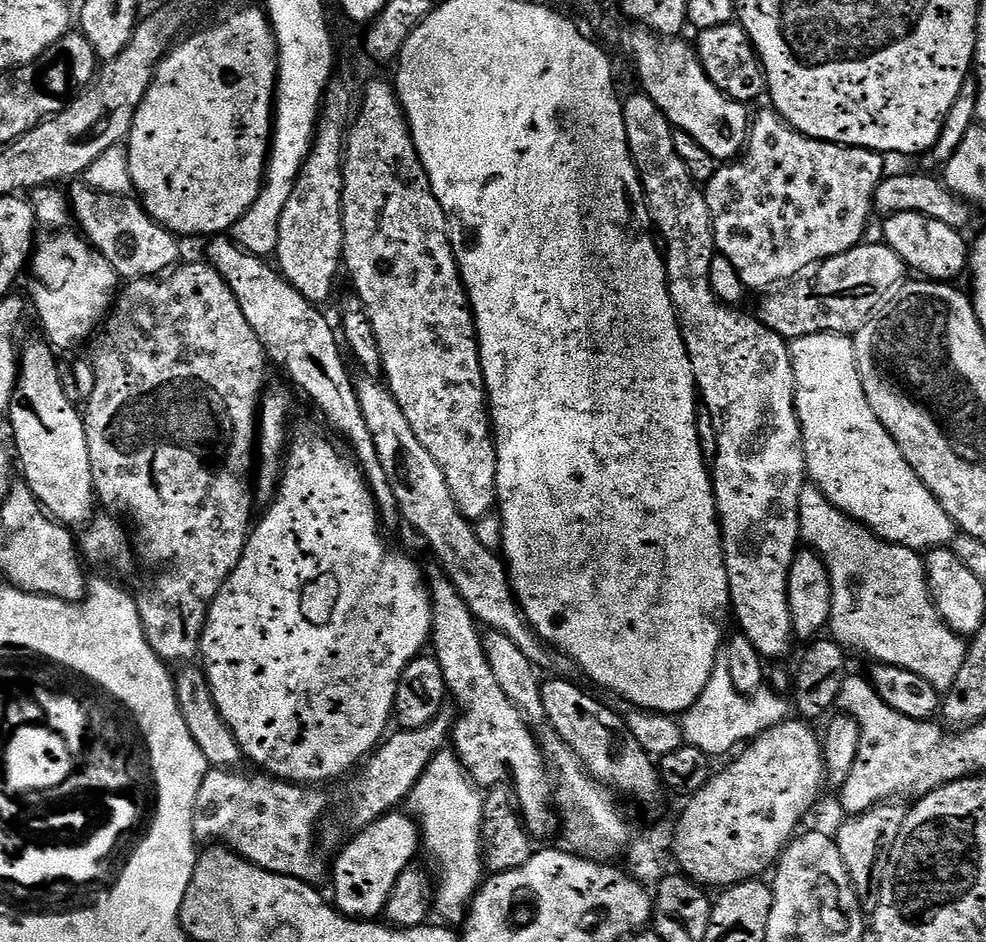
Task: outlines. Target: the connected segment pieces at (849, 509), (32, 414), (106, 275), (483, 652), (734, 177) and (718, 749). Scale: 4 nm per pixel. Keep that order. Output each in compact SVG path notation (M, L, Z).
M823 332L793 340L790 347L796 383L796 413L800 419L811 483L835 508L847 512L852 519L860 521L886 542L911 548L917 554L951 545L958 535L955 522L946 510L942 510L938 498L930 494L922 478L914 474L894 438L890 438L882 422L878 422L874 410L870 410L864 377L860 374L860 363L856 361L855 339L842 332Z
M48 347L48 348L32 348L32 349L30 349L30 350L29 350L29 352L28 352L28 353L26 353L26 354L25 354L25 356L24 356L24 353L23 353L23 356L22 356L22 359L21 359L21 360L20 360L20 361L19 361L19 364L18 364L18 379L17 379L17 382L16 382L16 391L15 391L15 392L13 392L13 393L12 393L12 407L11 407L11 409L10 409L10 417L11 417L11 416L12 416L12 436L13 436L13 438L14 438L14 439L16 439L16 452L17 452L17 453L16 453L16 452L15 452L15 455L16 455L16 456L17 456L17 457L18 457L18 460L19 460L19 456L18 456L18 455L20 455L20 460L21 460L21 462L22 462L22 463L24 463L24 472L25 472L25 474L26 474L26 475L28 475L28 477L26 477L26 480L27 480L27 483L28 483L28 484L29 484L29 485L31 485L31 489L32 489L32 492L33 492L33 493L34 493L34 494L35 494L35 495L36 495L36 498L37 498L37 500L39 500L39 502L40 502L40 504L41 504L41 505L42 505L42 506L43 506L43 508L45 508L45 509L46 509L46 511L47 511L47 513L48 513L48 515L49 515L49 516L51 516L51 517L52 517L52 519L53 519L53 520L55 520L55 521L57 521L57 522L59 522L59 523L61 523L61 524L63 524L63 525L64 525L64 527L65 527L65 528L67 528L67 529L69 529L69 530L77 530L77 529L76 529L76 528L80 528L80 527L81 527L81 528L80 528L80 529L83 529L83 528L84 528L84 527L85 527L85 526L87 526L87 525L89 525L89 524L91 524L91 523L92 523L92 521L93 521L93 519L94 519L94 513L92 513L92 500L93 500L93 501L94 501L94 489L93 489L93 487L92 487L92 467L91 467L91 466L90 466L90 450L89 450L89 449L88 449L88 443L87 443L87 442L86 442L86 430L85 430L85 429L84 429L84 416L83 416L83 415L82 415L82 412L81 412L81 409L80 409L80 412L79 412L79 410L78 410L78 409L76 409L76 408L75 408L75 406L74 406L74 405L72 405L72 400L73 400L73 397L72 397L72 396L71 396L71 395L70 395L70 392L69 392L69 396L70 396L70 397L68 397L68 392L67 392L67 390L66 390L66 389L64 389L64 380L63 380L63 378L62 378L62 377L60 377L60 368L59 368L59 366L58 366L58 365L56 365L56 356L55 356L55 354L56 354L56 355L57 355L57 353L56 353L56 352L55 352L55 351L53 351L53 349L52 349L52 348L51 348L51 347Z
M56 230L48 234L41 244L39 241L35 245L30 260L30 272L32 268L40 283L40 289L33 294L32 300L36 303L36 312L40 315L41 322L52 335L51 343L57 349L76 348L88 335L89 339L107 317L118 288L114 266L110 266L106 257L93 248L87 239L73 232Z
M444 578L430 588L430 595L434 605L432 620L431 647L434 649L436 661L442 666L444 680L448 684L451 695L456 695L464 713L458 716L454 727L450 733L451 743L454 745L456 754L460 757L469 776L477 785L500 784L507 776L512 776L512 782L516 786L514 798L523 815L524 823L527 824L529 832L539 834L548 824L548 807L554 804L554 788L548 785L548 768L544 765L544 756L540 753L540 748L536 745L536 740L532 737L532 732L528 729L528 724L524 721L525 713L511 700L498 682L494 674L491 662L488 661L488 650L485 637L480 636L481 625L473 616L471 609L460 595L456 585L451 579Z
M774 110L760 112L751 117L748 130L748 139L742 149L742 155L717 167L716 173L709 178L703 189L704 197L708 203L708 209L712 215L712 229L716 239L716 252L719 253L734 270L738 270L738 278L742 278L745 289L764 288L772 290L777 286L787 285L797 279L801 274L807 273L809 269L820 263L821 260L829 260L843 252L849 252L851 248L857 248L865 239L864 231L868 228L868 219L874 216L874 201L878 186L885 178L885 157L879 152L871 152L869 148L848 148L845 144L831 144L825 140L811 140L800 132L793 130L786 124L781 116Z
M714 676L703 694L696 700L680 720L684 737L689 745L701 749L709 757L722 756L738 744L750 742L774 726L784 723L790 714L790 704L768 688L760 689L755 695L741 695L732 685L723 688L720 678Z

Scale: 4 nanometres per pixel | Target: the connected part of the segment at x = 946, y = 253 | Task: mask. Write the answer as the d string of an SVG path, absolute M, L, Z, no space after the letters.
M893 212L884 224L883 243L893 248L905 262L921 277L932 282L952 282L960 271L970 264L970 244L964 241L964 232L951 228L946 222L938 222L920 212Z

